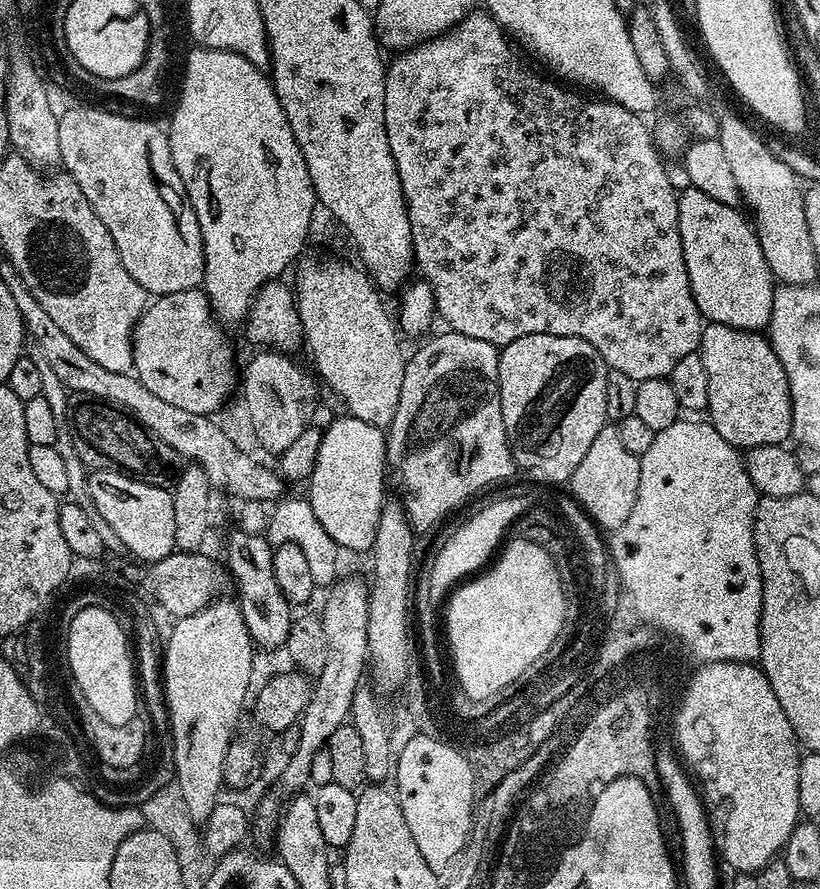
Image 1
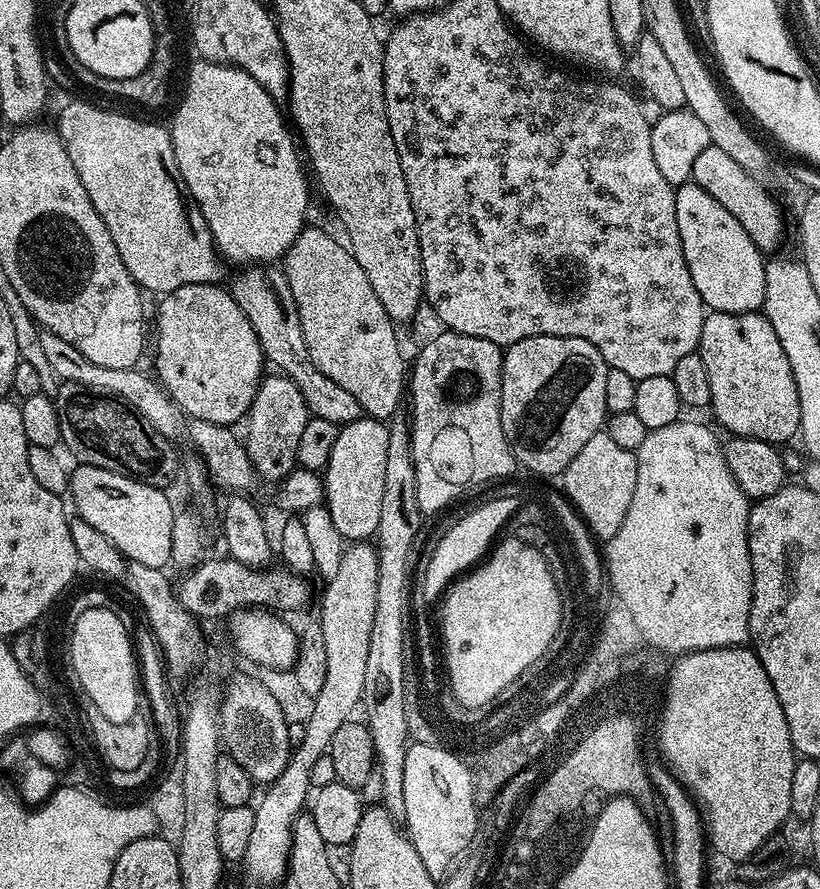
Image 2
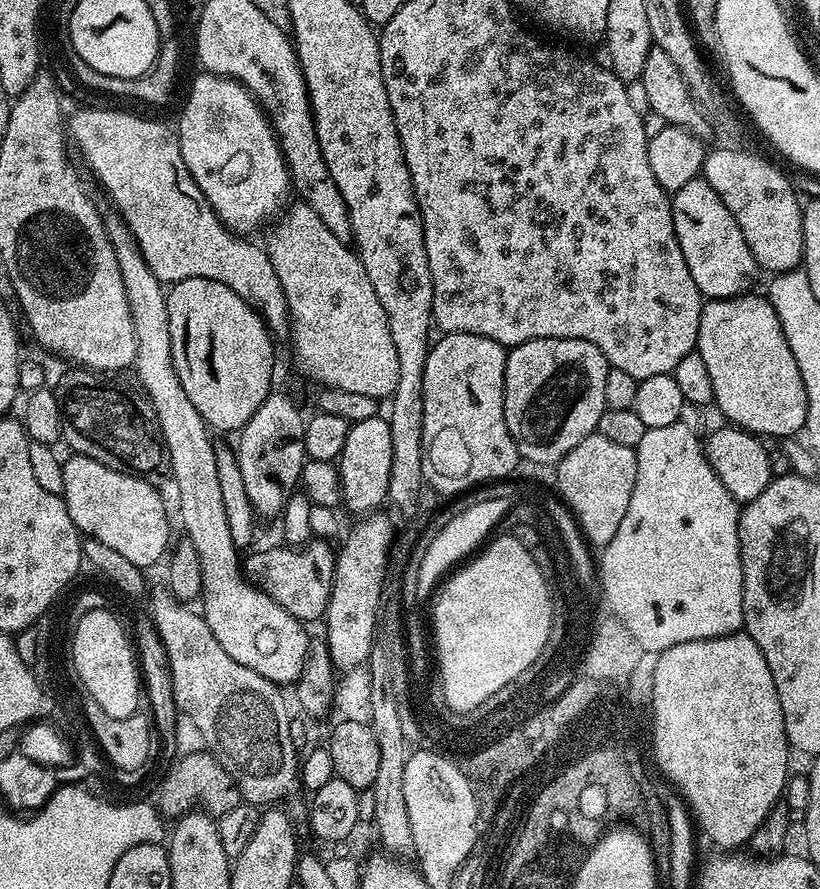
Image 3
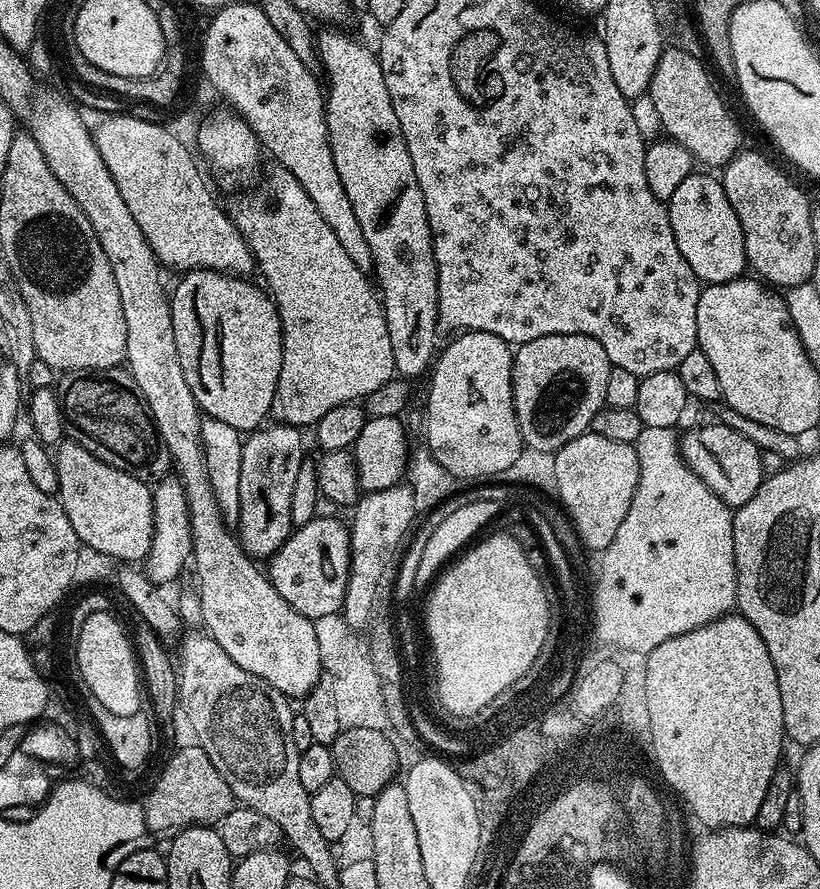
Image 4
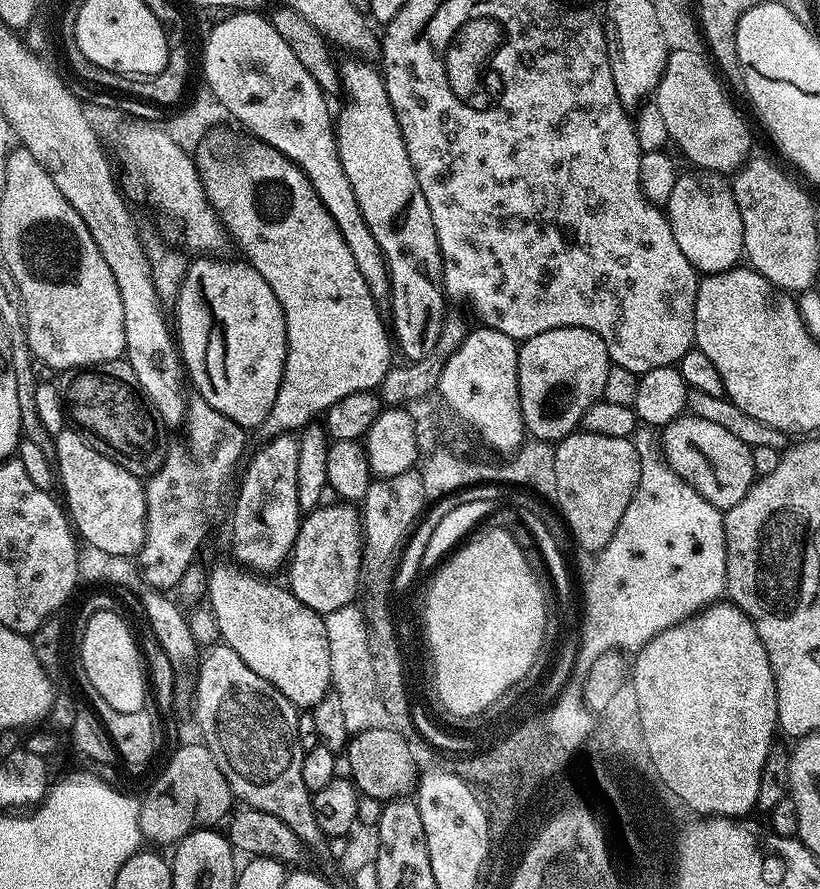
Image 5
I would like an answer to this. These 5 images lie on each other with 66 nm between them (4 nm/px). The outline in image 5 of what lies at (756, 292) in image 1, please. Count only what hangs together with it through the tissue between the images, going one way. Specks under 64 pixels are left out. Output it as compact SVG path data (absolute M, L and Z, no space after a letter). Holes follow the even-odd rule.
M688 170L685 174L677 175L674 182L674 190L670 190L670 198L666 205L666 215L670 222L670 230L674 230L674 242L678 242L678 247L682 249L682 254L686 254L686 258L692 265L696 267L697 273L711 274L713 272L725 272L727 268L737 267L741 263L742 253L744 250L744 235L742 234L742 214L738 214L738 202L734 202L734 194L732 193L731 183L723 175L715 172L706 172L703 170Z

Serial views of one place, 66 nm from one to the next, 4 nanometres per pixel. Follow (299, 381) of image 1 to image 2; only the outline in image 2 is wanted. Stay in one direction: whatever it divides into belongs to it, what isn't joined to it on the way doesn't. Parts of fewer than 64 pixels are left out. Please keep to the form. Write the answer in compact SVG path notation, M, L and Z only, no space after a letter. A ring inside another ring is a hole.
M268 374L261 379L260 388L256 391L256 397L246 417L248 459L252 461L252 467L256 469L257 477L261 481L279 482L286 479L292 469L297 467L299 436L302 430L306 430L308 419L310 413L306 402L292 380L283 374Z

